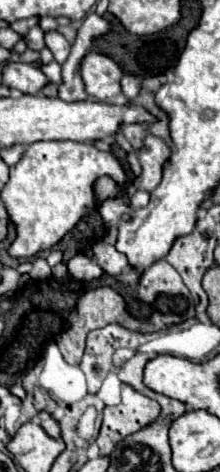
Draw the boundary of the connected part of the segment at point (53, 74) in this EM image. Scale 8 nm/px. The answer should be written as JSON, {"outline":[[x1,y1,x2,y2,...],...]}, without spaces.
{"outline":[[39,60,39,62,33,62,33,66,39,66,39,68,43,70,43,74,45,74,51,82,55,82,55,84,61,84,61,82,63,82,63,78,61,78,61,66,59,66,55,60,51,60,49,64,43,64,43,62]]}

